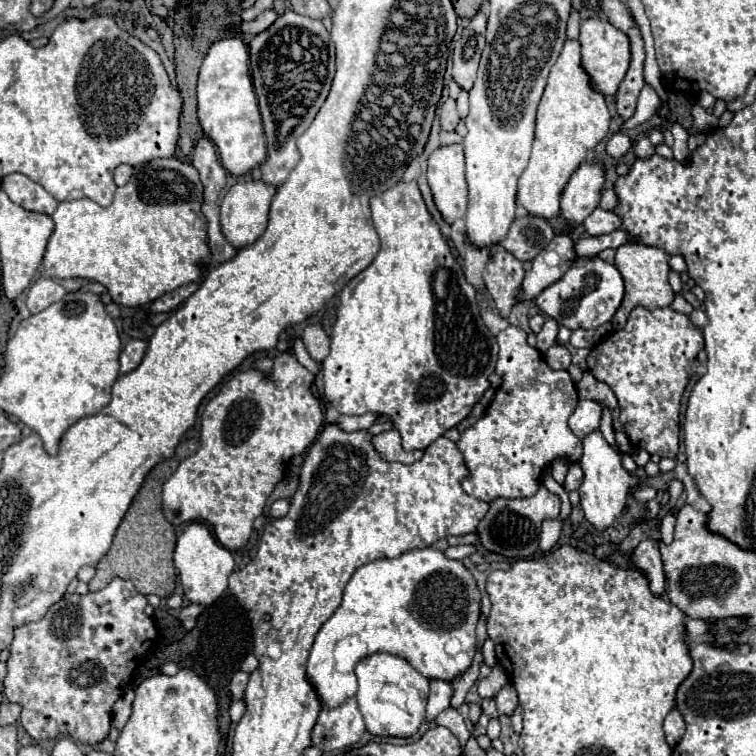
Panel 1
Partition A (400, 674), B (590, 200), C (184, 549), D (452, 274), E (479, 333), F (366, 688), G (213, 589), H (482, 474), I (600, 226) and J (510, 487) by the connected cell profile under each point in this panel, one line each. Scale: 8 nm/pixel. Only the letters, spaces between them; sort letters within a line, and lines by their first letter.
A F
B
C G
D E
H J
I

